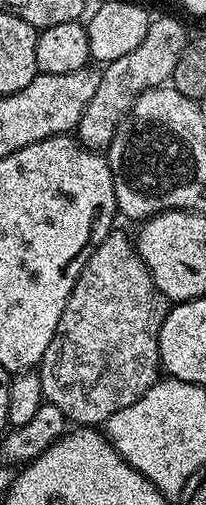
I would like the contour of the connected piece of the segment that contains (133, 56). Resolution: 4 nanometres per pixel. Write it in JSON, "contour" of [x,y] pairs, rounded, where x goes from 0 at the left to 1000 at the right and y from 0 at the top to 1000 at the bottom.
{"contour":[[[752,34],[699,79],[680,79],[680,87],[660,87],[660,95],[641,95],[621,111],[583,111],[510,125],[485,174],[466,174],[461,188],[427,202],[427,214],[408,218],[408,230],[388,230],[379,240],[379,279],[427,297],[490,299],[529,291],[558,261],[573,259],[578,242],[626,226],[670,188],[709,178],[748,178],[762,170],[801,170],[840,156],[908,89],[903,59],[854,38]]]}

